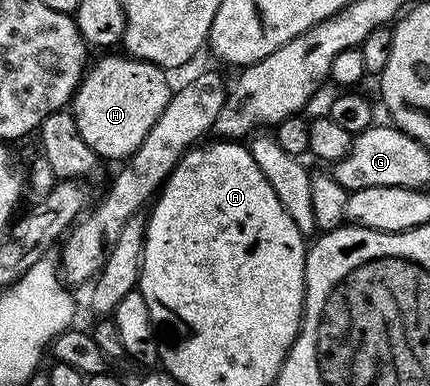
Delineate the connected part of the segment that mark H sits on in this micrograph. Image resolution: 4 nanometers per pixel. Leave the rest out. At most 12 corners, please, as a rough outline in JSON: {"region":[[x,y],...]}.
{"region":[[103,54],[70,102],[96,157],[126,161],[169,99],[164,69]]}

